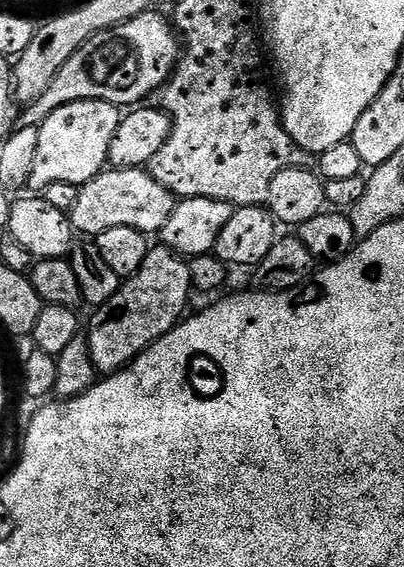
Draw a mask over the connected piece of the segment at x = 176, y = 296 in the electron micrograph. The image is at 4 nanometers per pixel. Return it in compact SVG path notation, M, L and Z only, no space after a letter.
M166 247L148 248L145 263L137 267L132 277L120 284L119 290L108 302L96 308L91 314L91 326L86 326L85 336L89 343L89 351L93 355L96 374L106 375L124 369L130 361L136 361L157 339L161 339L188 312L187 296L192 296L191 280L187 261L179 254Z

